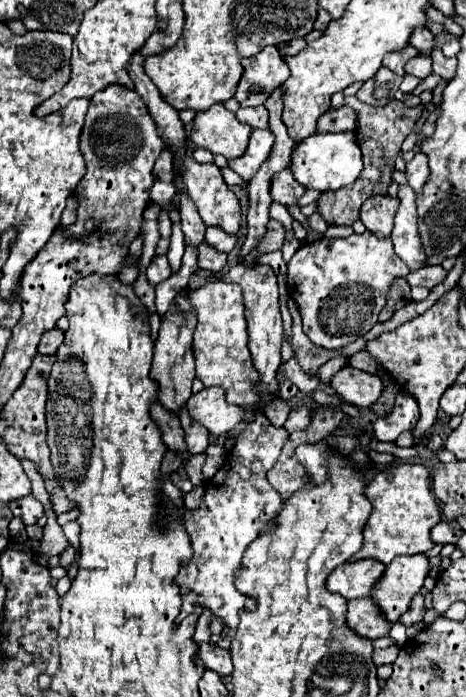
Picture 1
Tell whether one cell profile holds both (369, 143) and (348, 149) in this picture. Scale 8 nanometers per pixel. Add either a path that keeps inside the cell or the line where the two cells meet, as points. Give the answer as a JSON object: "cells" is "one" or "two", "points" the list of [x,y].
{"cells":"two","points":[[322,193],[331,190],[337,191],[342,187],[351,186],[360,176],[363,169],[363,159],[355,132]]}

